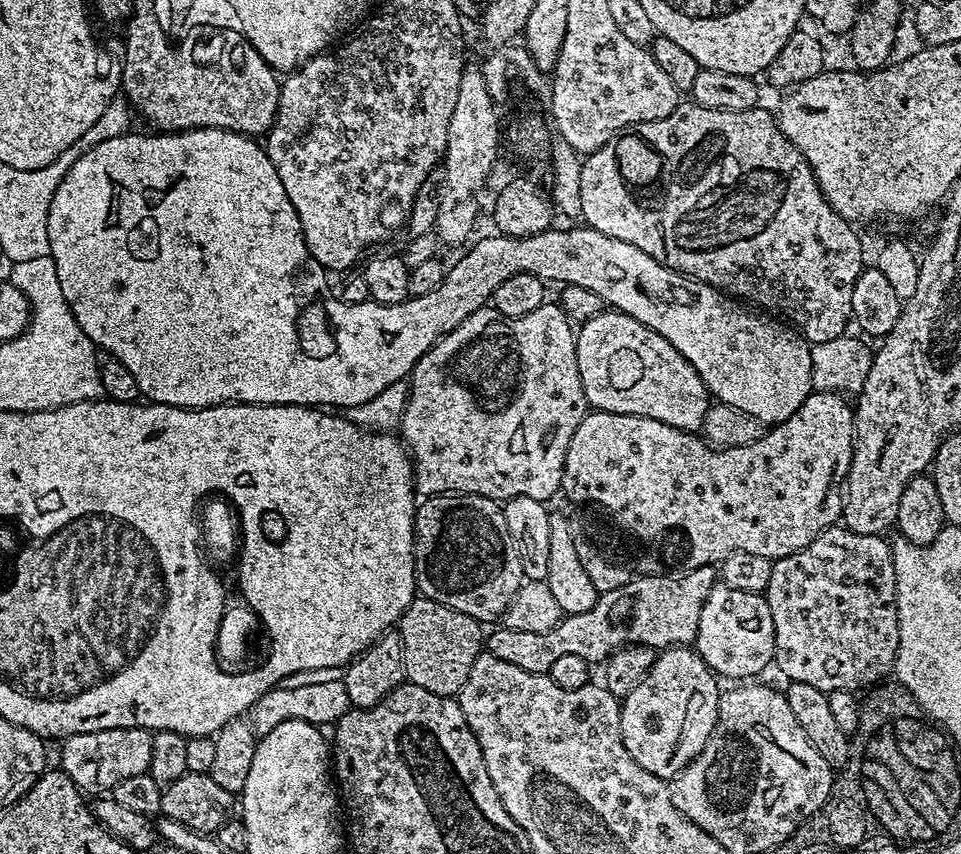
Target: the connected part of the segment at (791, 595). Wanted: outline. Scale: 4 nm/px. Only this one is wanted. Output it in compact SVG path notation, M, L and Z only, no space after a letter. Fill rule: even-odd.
M833 526L827 528L822 534L818 534L818 538L814 538L814 542L810 542L810 546L806 546L802 550L798 550L794 554L789 556L783 556L781 560L775 561L770 570L770 582L768 583L768 590L766 593L766 599L768 605L770 606L770 618L774 618L774 646L776 647L776 654L774 657L775 667L780 667L780 672L785 676L785 681L788 682L806 682L806 686L814 686L818 690L823 692L851 692L853 694L859 693L859 688L864 688L863 690L871 689L873 686L881 683L893 671L893 664L896 660L896 651L899 648L899 626L898 626L898 614L896 613L896 579L894 578L894 564L892 562L892 549L890 547L889 541L883 535L871 536L870 534L858 534L852 533L846 527L843 526Z

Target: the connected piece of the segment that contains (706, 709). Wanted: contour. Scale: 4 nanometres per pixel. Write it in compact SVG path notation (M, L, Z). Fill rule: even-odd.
M681 646L679 648L666 648L657 655L654 666L650 666L646 678L642 678L642 680L634 686L634 690L630 690L630 694L623 696L622 703L620 704L620 733L622 734L622 742L626 746L630 758L634 758L634 762L638 762L638 766L642 766L642 770L650 770L650 774L653 778L667 782L671 780L672 777L677 776L677 774L698 755L702 750L702 746L706 744L706 738L710 734L710 730L714 726L716 715L718 714L718 702L720 701L722 688L721 685L718 686L716 683L718 683L718 680L712 669L706 666L706 662L703 658L691 647Z

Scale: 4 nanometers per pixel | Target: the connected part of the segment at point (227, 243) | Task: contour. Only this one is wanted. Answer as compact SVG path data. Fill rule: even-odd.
M191 128L188 132L161 132L148 134L152 136L132 136L125 134L101 142L70 167L62 178L61 185L50 202L49 208L49 240L50 252L54 258L54 266L58 266L58 282L62 282L62 294L84 333L91 338L97 349L109 352L126 371L132 375L134 383L140 387L141 397L147 398L153 404L169 404L179 408L213 408L215 404L306 404L309 406L327 406L332 410L347 410L362 402L370 402L374 394L382 394L386 386L394 386L394 382L404 380L411 373L412 367L420 361L422 354L436 345L440 337L450 334L470 314L485 307L491 301L494 290L510 278L510 274L529 272L539 280L551 282L560 280L561 285L573 284L586 290L594 290L605 305L615 311L624 312L630 318L642 322L650 330L662 334L666 342L670 342L698 370L702 382L708 387L709 393L719 403L729 404L754 418L758 418L765 426L780 424L813 391L812 386L812 349L807 340L795 327L769 318L733 297L723 293L718 288L703 284L701 280L693 280L673 268L662 266L650 254L642 254L638 246L630 246L630 242L618 242L618 238L610 238L598 230L587 226L572 228L563 232L559 226L553 226L547 232L539 232L533 236L493 236L479 237L476 245L457 262L447 269L444 280L439 288L430 290L430 294L413 296L400 304L388 304L388 312L324 312L322 304L326 297L324 291L325 269L308 252L306 238L302 234L302 222L290 202L286 198L286 189L282 187L282 178L278 178L278 170L274 170L274 162L270 162L267 151L260 148L251 136L243 136L240 132L227 132L221 128ZM336 340L348 340L348 344L356 344L356 340L364 340L368 348L376 348L376 352L348 352L339 348Z

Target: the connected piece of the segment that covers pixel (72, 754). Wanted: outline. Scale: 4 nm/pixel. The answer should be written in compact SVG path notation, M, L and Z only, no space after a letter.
M111 728L110 730L98 730L86 734L74 734L67 737L59 745L59 748L59 767L74 781L81 792L91 794L91 792L98 791L99 788L111 790L122 779L147 773L152 761L152 732L147 728Z

